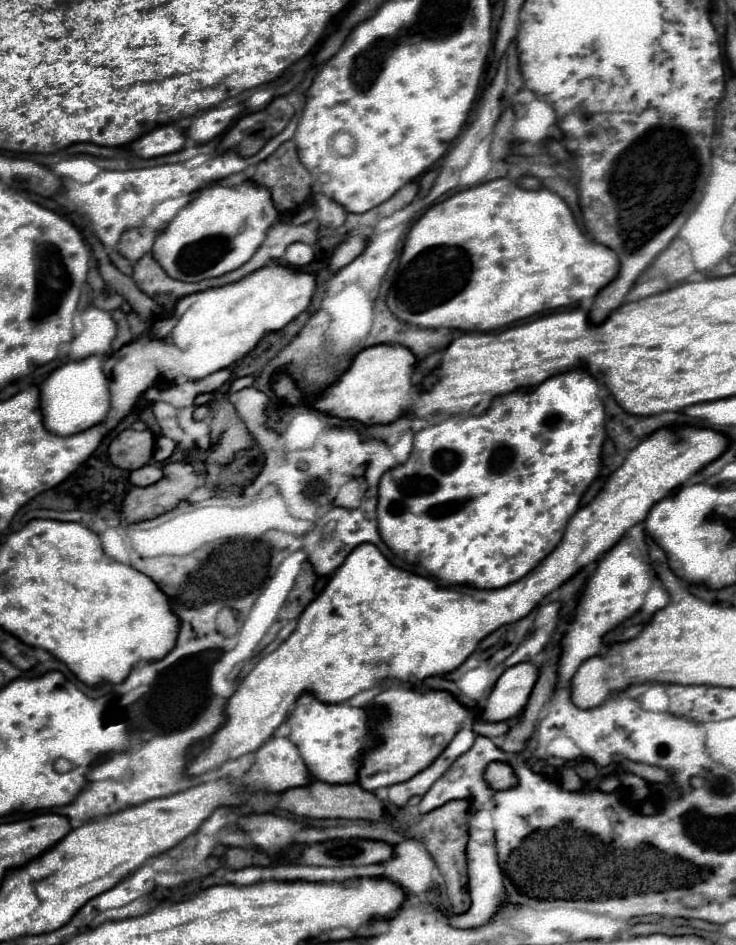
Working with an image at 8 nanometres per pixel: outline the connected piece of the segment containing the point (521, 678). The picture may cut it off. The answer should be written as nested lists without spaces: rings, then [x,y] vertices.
[[[519,662],[507,668],[489,692],[479,718],[485,722],[503,722],[521,716],[537,676],[539,666],[533,662]]]

